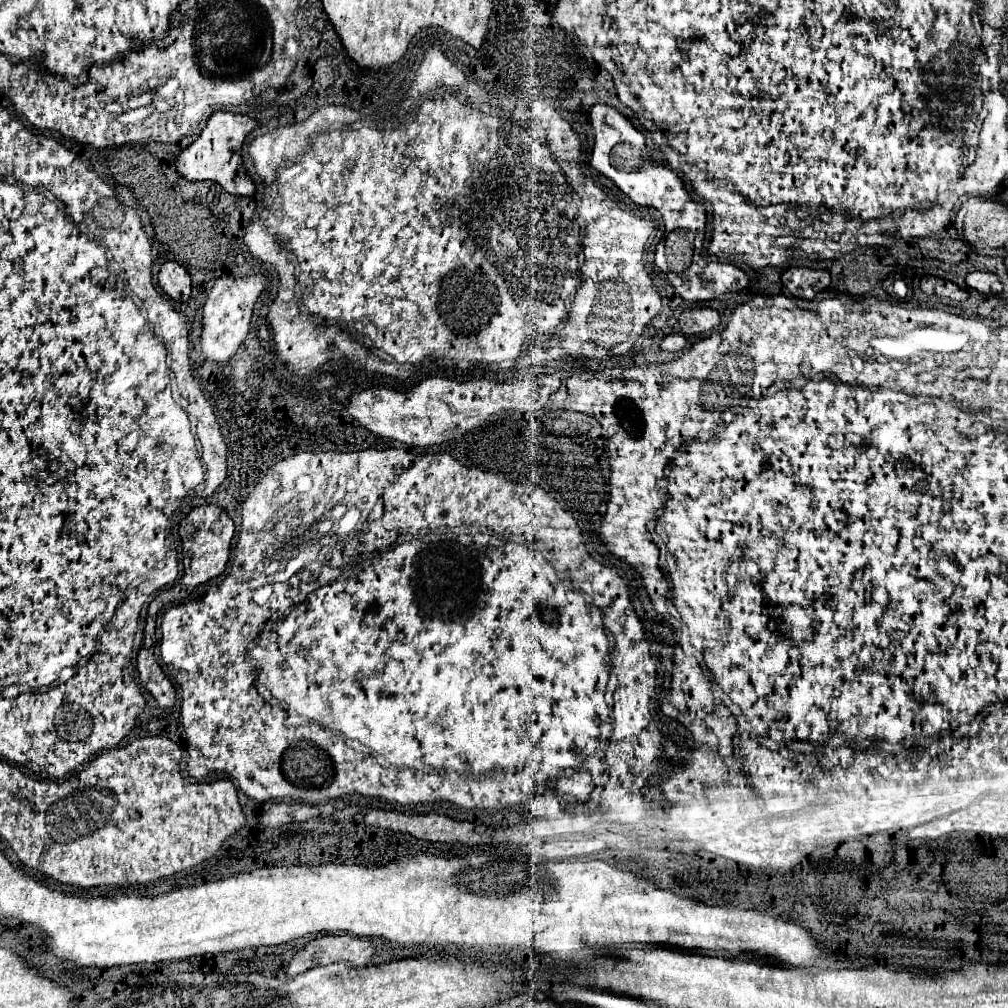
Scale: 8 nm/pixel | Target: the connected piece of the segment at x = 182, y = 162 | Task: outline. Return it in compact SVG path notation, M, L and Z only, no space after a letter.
M217 111L209 117L203 133L193 141L189 147L185 147L177 159L175 159L175 169L177 173L187 179L187 181L215 181L219 183L227 193L233 195L253 195L255 185L247 175L239 175L241 167L241 145L245 137L249 135L251 129L257 127L257 121L247 117L247 115L235 115L235 113L223 113Z

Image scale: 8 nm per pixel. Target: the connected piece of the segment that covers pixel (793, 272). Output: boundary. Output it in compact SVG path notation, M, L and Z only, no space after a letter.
M789 267L783 273L783 285L785 289L799 299L813 299L819 291L823 291L829 285L829 273L821 269L809 269L809 267Z

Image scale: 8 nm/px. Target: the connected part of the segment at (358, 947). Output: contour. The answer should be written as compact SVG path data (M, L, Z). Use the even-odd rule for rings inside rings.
M321 935L297 951L287 965L287 977L295 977L313 967L353 959L353 965L367 965L375 955L375 943L351 935Z

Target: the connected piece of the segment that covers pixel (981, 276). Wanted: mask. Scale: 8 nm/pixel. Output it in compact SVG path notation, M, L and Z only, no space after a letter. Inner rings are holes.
M979 271L967 277L967 285L973 289L979 289L981 293L1001 293L1003 289L999 279L993 273L979 273Z

